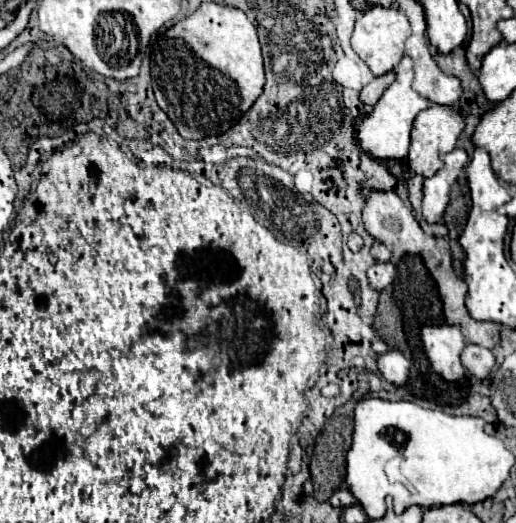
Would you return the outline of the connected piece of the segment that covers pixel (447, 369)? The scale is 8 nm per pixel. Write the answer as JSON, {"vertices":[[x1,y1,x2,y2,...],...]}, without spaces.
{"vertices":[[425,326,421,330,421,338,431,368,441,378,445,378,447,382,457,382,465,376,465,370,459,360,465,348,465,338,459,326]]}

